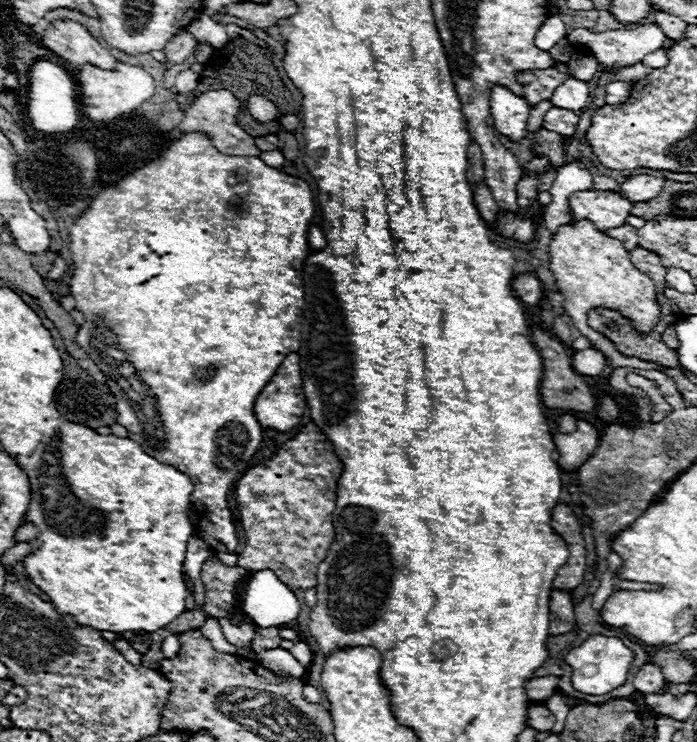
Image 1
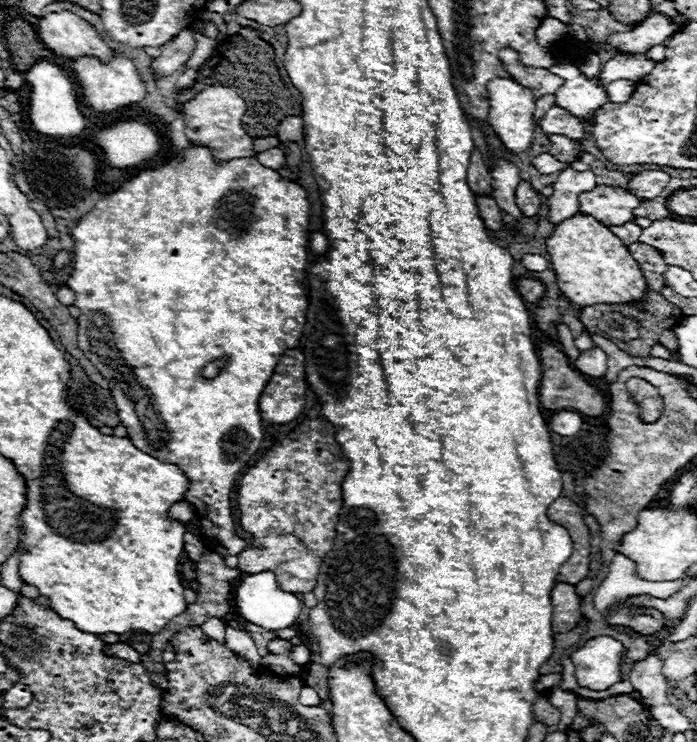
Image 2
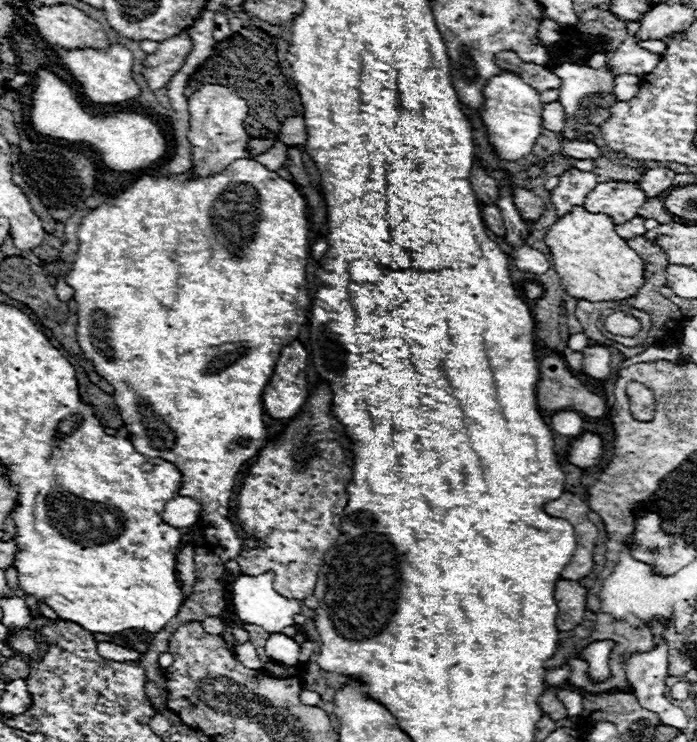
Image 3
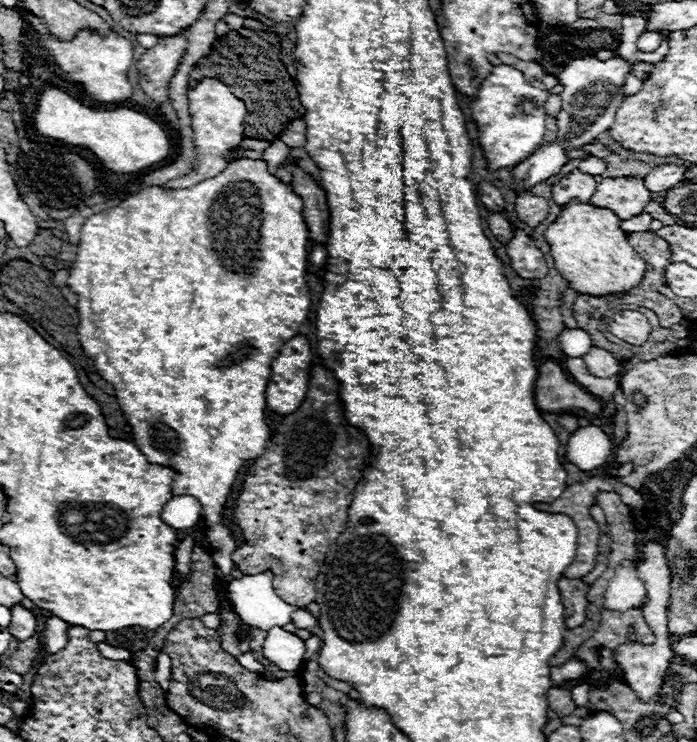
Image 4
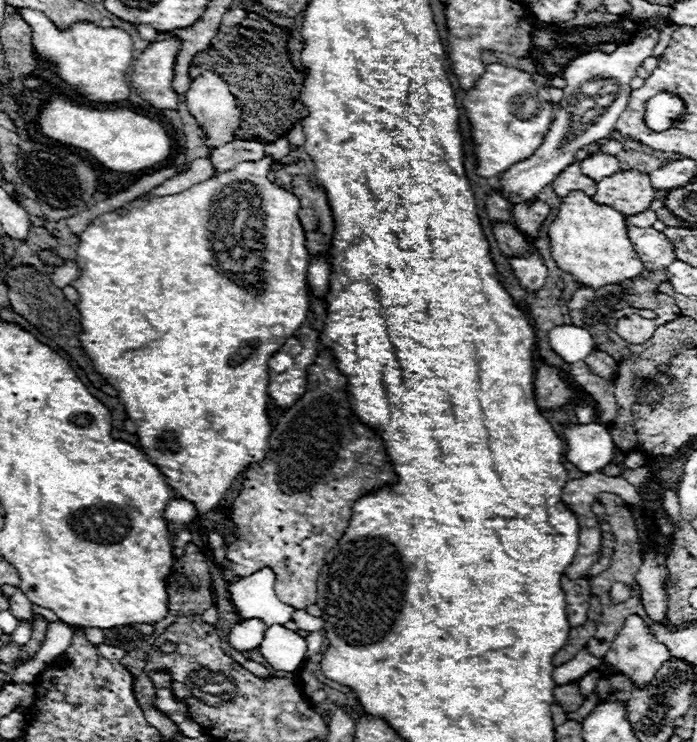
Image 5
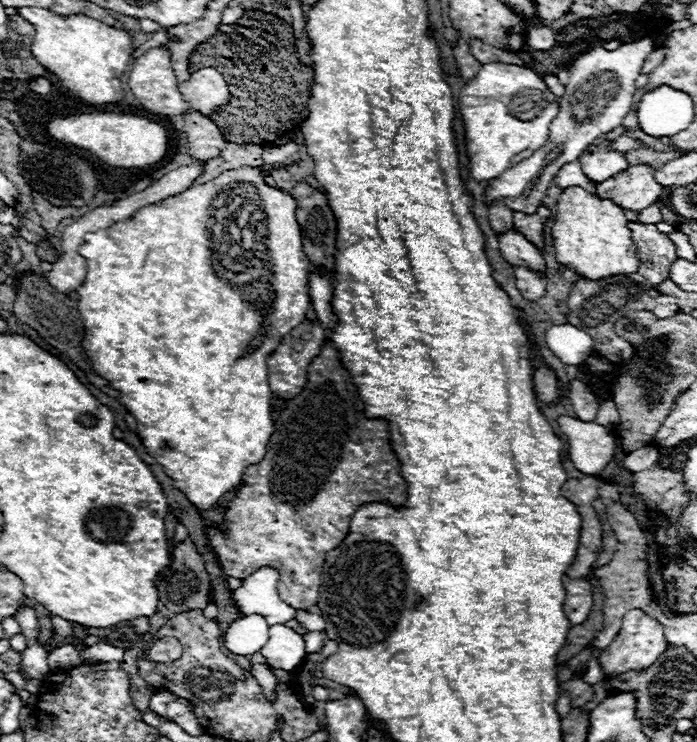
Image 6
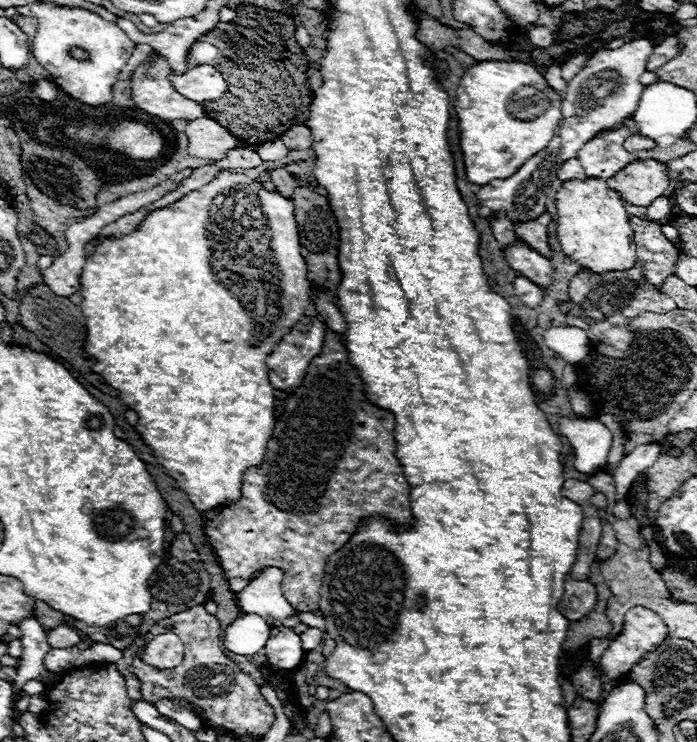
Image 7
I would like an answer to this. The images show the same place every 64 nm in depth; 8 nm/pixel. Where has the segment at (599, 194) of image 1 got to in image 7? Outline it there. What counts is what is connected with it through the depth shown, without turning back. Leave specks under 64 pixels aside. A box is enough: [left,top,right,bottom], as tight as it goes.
[608,158,670,206]

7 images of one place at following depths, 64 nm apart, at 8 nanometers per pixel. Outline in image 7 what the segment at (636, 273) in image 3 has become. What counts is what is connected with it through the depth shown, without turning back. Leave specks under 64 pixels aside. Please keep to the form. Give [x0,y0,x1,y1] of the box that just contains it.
[556,178,636,272]

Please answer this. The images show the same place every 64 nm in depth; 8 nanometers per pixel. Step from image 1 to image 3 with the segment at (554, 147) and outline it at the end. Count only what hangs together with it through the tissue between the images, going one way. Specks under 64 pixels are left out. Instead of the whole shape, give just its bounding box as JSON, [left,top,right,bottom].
[562,140,602,158]

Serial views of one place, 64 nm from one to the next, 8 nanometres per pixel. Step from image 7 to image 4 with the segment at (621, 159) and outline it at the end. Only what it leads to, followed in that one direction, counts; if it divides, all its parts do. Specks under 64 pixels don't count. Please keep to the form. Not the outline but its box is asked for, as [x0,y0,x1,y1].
[578,156,608,176]

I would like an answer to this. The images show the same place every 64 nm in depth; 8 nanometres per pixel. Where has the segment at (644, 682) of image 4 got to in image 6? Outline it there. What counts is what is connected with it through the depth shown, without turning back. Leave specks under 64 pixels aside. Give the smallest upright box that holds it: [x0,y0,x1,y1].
[600,608,666,678]

